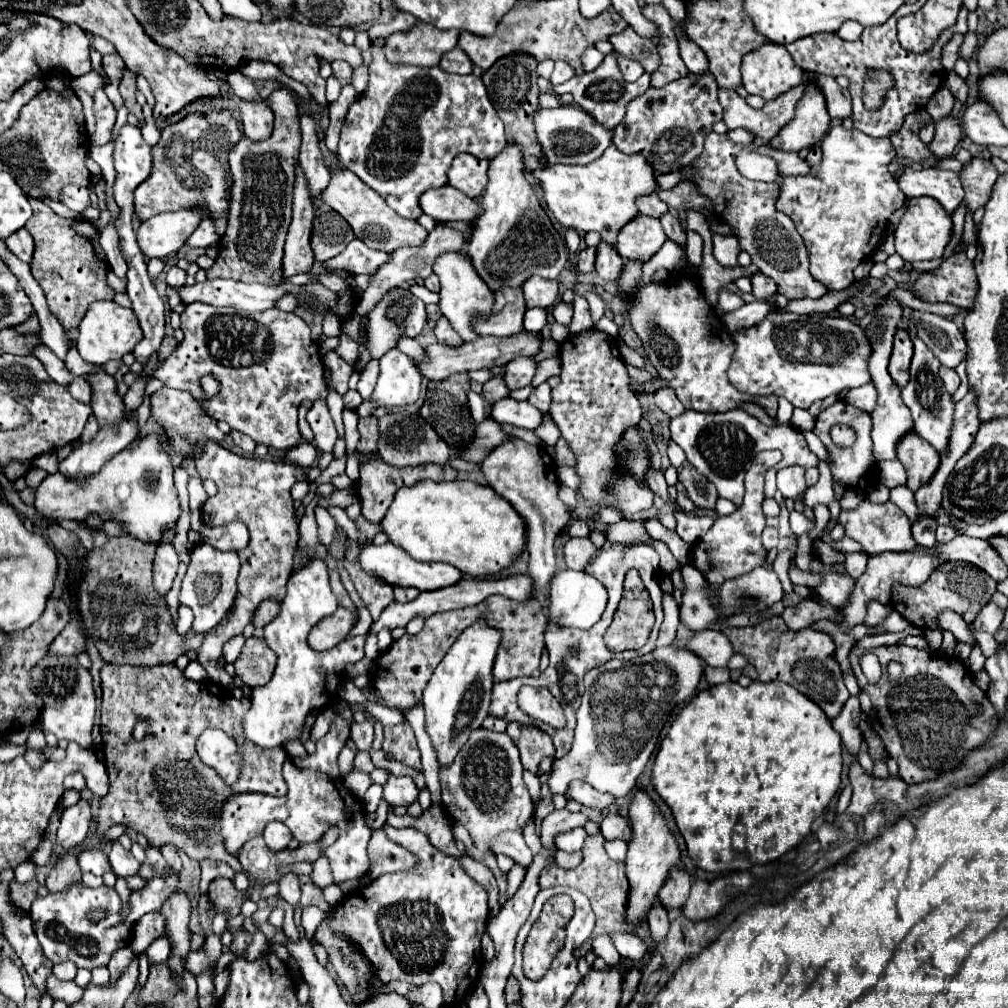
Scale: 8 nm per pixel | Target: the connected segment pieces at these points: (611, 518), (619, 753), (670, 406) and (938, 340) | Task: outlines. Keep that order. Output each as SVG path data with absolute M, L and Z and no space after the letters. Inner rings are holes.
M601 508L593 514L592 519L596 523L614 524L622 520L623 517L611 508Z
M675 643L655 649L643 657L629 661L611 659L585 675L585 693L577 711L575 741L571 751L555 759L553 775L549 777L551 793L565 793L573 779L589 781L597 791L625 797L633 791L637 777L643 773L665 717L677 705L689 699L703 677L701 659L689 649L677 649ZM597 719L613 719L613 729L607 735L597 735Z
M667 387L665 389L659 389L659 391L653 393L653 399L655 399L655 405L663 413L667 413L669 417L677 417L677 415L681 415L685 411L685 407L681 405L681 401L673 393L673 389L667 389Z
M911 311L909 325L917 327L917 337L925 341L925 345L935 353L935 357L945 367L957 367L965 357L965 339L957 325L941 315L925 313L925 311Z

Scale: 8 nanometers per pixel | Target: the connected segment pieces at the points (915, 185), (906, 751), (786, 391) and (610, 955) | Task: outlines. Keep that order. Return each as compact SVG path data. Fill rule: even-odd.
M905 167L897 179L899 189L907 199L911 197L933 197L937 199L947 213L953 213L963 201L963 189L957 173L937 171L937 169L913 169Z
M907 645L875 647L873 653L879 657L883 675L871 685L859 665L863 653L863 649L851 651L851 667L859 685L869 691L873 703L869 713L871 725L883 737L889 755L899 763L899 777L909 781L909 785L919 785L937 777L937 773L951 773L957 765L963 765L973 749L979 749L993 737L993 729L999 725L997 713L961 661L929 655ZM889 661L903 661L905 669L897 681L887 677Z
M773 311L769 313L759 325L747 329L745 335L735 333L733 341L737 345L731 367L727 371L731 385L747 395L771 395L785 397L789 403L801 409L809 409L815 401L825 399L829 395L839 395L847 389L861 387L871 381L867 363L871 345L867 343L865 329L849 319L849 317L831 317L823 313L813 315L797 315L797 313L781 313Z
M607 933L593 939L593 953L597 957L601 957L607 965L615 965L621 959L615 945L613 945L613 941L611 941L611 935L607 935Z

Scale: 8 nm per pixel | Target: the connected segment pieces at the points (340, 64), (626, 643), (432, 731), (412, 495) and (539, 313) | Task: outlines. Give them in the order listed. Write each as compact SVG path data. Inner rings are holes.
M333 61L331 63L333 67L333 75L341 81L341 83L351 83L351 69L349 69L349 63L347 61Z
M635 569L625 575L623 599L613 615L613 623L605 633L609 651L619 653L627 649L641 649L653 627L653 605L647 589Z
M485 617L465 629L443 661L433 671L427 687L423 689L423 705L427 717L427 733L431 737L433 749L437 751L437 759L441 765L453 761L457 751L467 741L469 733L481 727L483 719L489 713L491 689L493 689L493 661L497 657L501 641L501 631L487 625Z
M459 479L445 481L445 483L419 481L417 485L401 487L395 493L395 499L389 511L379 525L383 533L389 537L389 541L401 547L413 559L443 561L473 577L493 575L509 567L511 561L521 553L525 545L525 525L517 515L517 511L501 495L497 495L489 485L479 485L475 481L459 481Z
M527 309L525 311L525 329L527 331L541 331L547 323L547 309Z

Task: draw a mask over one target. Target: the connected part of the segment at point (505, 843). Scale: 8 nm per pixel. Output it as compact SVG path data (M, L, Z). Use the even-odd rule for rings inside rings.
M519 829L515 831L505 831L497 837L497 841L493 843L493 853L505 853L509 855L515 863L521 863L525 867L531 865L531 849L525 845L525 839L523 839L523 833Z

